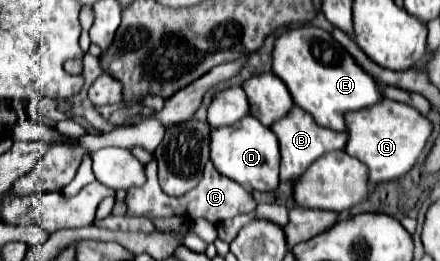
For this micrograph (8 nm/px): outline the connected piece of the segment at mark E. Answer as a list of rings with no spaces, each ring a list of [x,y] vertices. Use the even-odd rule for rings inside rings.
[[[318,27],[286,31],[274,45],[272,71],[286,83],[298,107],[308,111],[318,125],[334,131],[346,131],[344,115],[348,111],[372,107],[382,101],[376,79],[366,73],[328,31]]]

